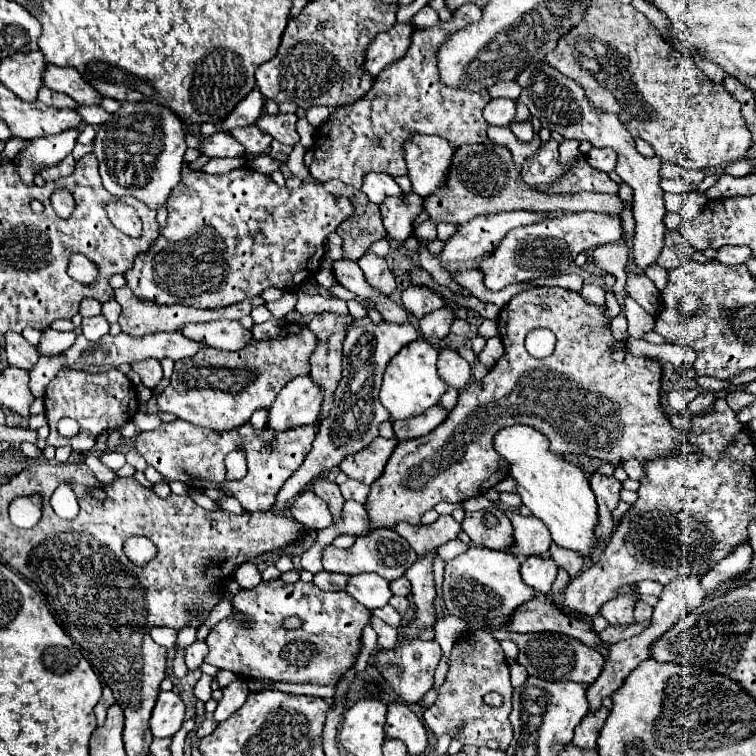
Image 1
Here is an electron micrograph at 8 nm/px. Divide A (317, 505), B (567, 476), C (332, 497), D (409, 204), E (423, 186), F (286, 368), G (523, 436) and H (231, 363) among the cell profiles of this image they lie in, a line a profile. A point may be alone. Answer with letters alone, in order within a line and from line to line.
A
B G
C
D
E
F H

